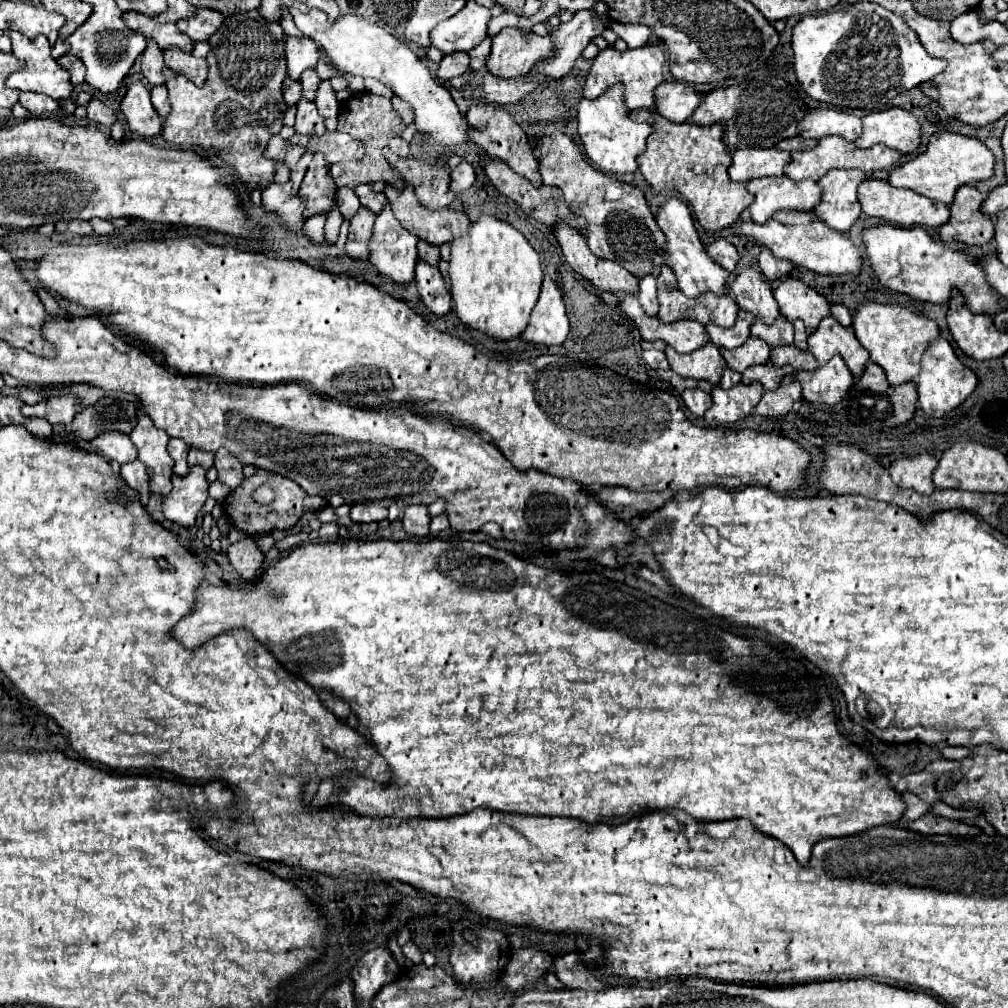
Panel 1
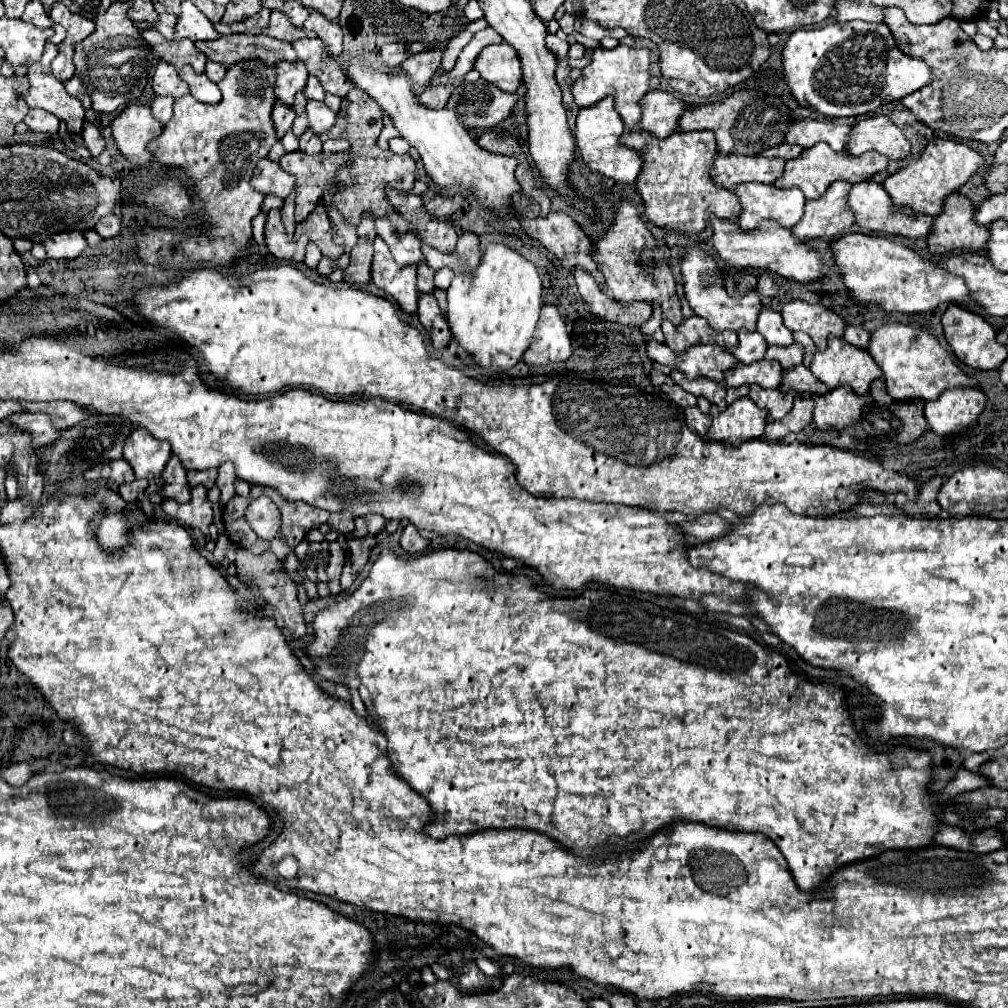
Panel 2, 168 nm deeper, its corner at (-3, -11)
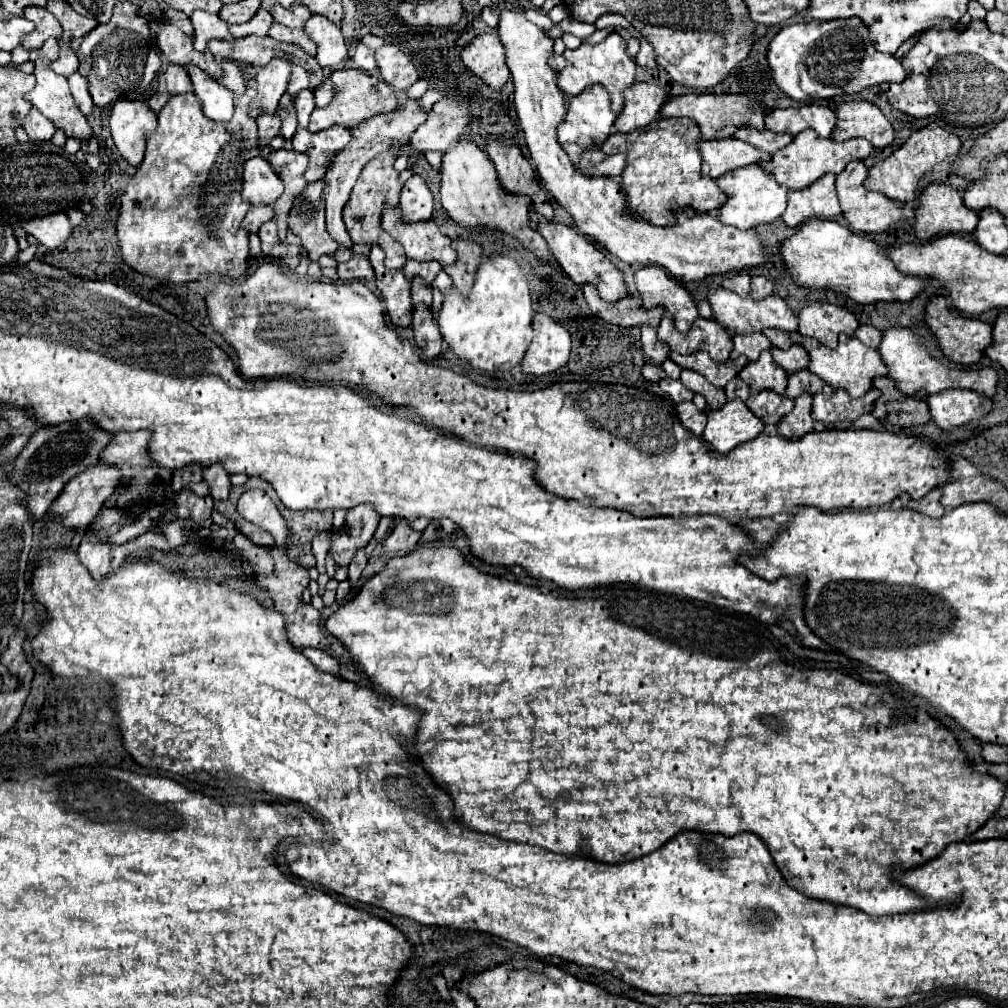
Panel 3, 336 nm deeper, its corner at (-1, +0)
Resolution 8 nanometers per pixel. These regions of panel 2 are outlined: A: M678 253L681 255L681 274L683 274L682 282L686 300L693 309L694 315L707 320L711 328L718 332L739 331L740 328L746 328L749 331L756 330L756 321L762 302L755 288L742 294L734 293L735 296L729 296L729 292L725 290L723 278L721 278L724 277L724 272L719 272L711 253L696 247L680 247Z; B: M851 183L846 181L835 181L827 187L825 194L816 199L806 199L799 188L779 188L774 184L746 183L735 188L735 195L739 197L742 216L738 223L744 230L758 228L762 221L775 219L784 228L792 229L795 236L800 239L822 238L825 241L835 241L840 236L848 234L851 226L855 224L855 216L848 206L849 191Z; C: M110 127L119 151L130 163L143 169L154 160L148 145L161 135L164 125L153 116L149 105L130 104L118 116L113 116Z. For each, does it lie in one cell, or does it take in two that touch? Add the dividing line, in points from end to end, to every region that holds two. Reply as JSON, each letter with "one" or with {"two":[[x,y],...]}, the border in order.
{"A":"one","B":{"two":[[806,199],[802,215],[791,228]]},"C":"one"}

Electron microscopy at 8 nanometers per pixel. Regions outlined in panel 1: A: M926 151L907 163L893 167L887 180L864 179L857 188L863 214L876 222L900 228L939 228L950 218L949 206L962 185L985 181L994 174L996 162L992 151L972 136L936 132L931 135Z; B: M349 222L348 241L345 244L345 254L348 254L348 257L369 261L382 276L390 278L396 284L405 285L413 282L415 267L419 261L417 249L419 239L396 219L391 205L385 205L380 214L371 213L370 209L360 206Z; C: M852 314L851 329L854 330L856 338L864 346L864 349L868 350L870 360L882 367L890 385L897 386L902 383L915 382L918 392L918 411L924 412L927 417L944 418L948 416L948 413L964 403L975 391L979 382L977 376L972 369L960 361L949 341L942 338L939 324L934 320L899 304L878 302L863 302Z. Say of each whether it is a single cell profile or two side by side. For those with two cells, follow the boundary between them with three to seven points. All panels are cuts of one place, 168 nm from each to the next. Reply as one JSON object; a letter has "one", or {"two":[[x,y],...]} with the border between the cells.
{"A":{"two":[[888,180],[896,187],[911,188],[924,196],[940,200],[948,206]]},"B":{"two":[[377,214],[368,242],[367,259]]},"C":{"two":[[941,336],[937,337],[923,352],[916,382]]}}

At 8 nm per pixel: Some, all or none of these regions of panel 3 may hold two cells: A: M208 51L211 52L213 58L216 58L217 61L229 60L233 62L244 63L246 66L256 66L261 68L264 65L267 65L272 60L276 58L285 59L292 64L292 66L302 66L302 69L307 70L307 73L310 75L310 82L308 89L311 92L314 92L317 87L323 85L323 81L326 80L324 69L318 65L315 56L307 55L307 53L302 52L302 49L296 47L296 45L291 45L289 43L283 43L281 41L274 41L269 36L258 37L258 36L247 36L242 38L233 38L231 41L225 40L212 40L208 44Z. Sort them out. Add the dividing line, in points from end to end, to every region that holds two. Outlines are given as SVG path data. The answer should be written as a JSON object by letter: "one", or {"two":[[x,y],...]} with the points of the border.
{"A":"one"}

